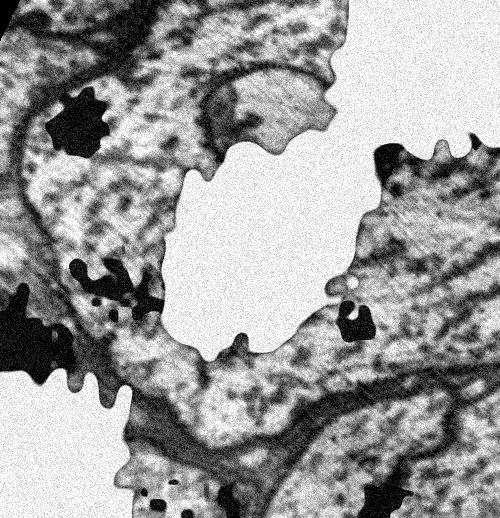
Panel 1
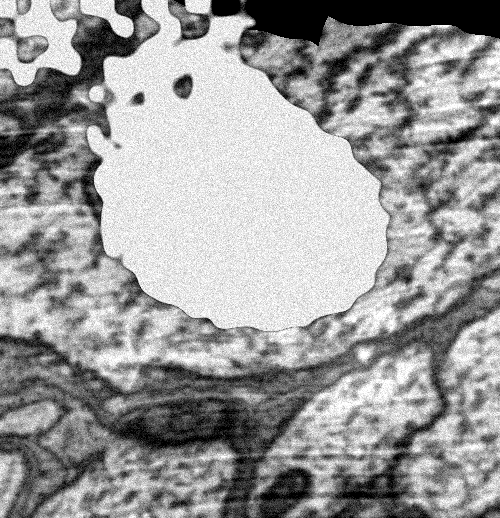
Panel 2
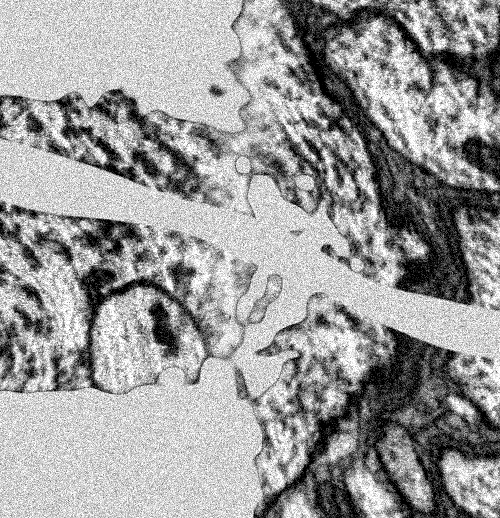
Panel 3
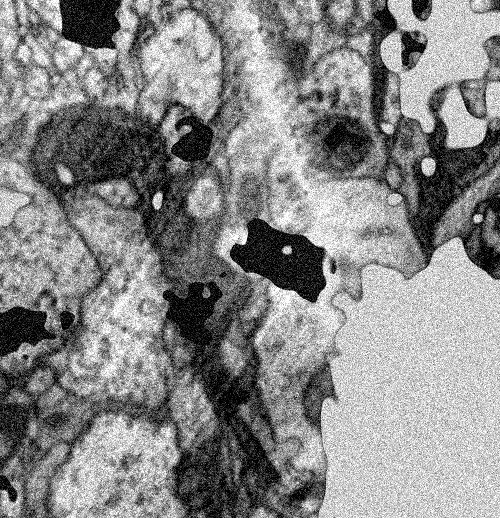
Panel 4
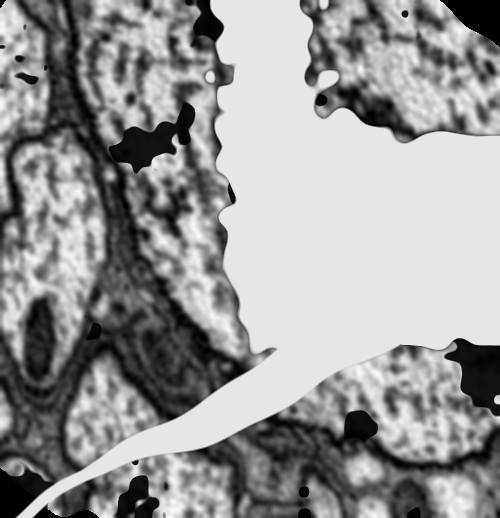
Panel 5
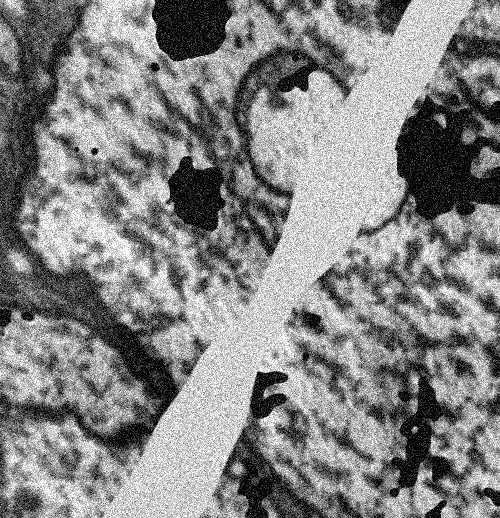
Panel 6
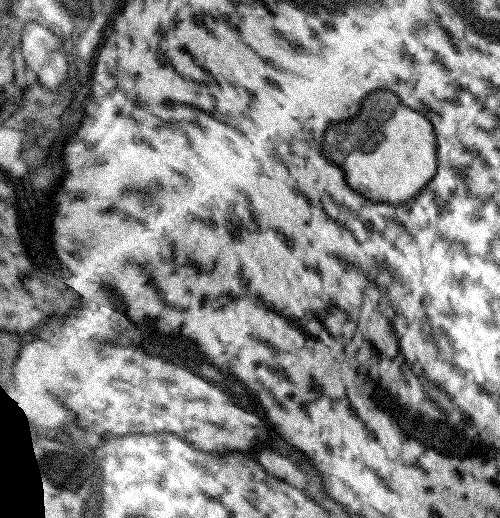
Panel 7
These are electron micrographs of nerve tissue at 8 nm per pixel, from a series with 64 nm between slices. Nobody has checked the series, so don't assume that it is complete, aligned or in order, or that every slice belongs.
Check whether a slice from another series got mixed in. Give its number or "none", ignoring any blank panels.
4

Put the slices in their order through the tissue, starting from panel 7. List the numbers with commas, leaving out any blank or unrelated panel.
7, 1, 6, 3, 5, 2

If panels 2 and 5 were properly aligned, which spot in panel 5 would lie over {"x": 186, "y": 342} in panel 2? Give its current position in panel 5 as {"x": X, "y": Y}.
{"x": 229, "y": 304}

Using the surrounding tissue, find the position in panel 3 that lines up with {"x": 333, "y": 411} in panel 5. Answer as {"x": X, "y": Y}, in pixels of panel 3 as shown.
{"x": 319, "y": 375}

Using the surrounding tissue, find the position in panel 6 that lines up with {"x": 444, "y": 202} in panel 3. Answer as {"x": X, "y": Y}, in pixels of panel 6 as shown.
{"x": 16, "y": 293}

